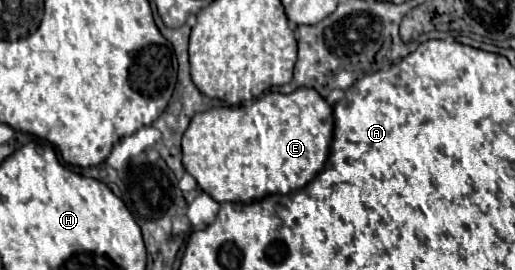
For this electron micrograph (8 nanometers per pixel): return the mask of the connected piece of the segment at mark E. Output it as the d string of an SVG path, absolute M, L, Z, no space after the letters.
M297 87L293 93L265 93L247 107L215 107L197 113L183 135L183 165L201 189L219 203L251 203L273 193L291 193L305 187L325 165L333 139L333 109L311 87Z

